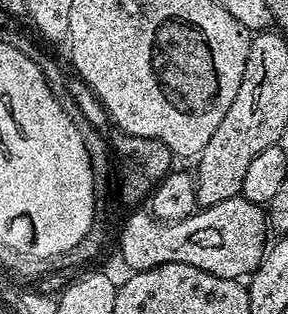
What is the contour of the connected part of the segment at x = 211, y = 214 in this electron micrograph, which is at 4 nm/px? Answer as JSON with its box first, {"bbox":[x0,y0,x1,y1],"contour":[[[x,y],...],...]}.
{"bbox":[119,194,269,280],"contour":[[[241,194],[229,198],[225,202],[217,202],[208,208],[200,207],[189,218],[167,224],[157,220],[143,210],[135,210],[123,228],[123,237],[119,240],[119,248],[123,251],[123,260],[128,264],[131,272],[148,271],[159,267],[163,263],[188,263],[189,266],[200,267],[209,274],[220,276],[223,279],[239,280],[250,277],[255,267],[263,261],[265,249],[268,247],[269,225],[267,213],[262,207],[249,202]]]}

